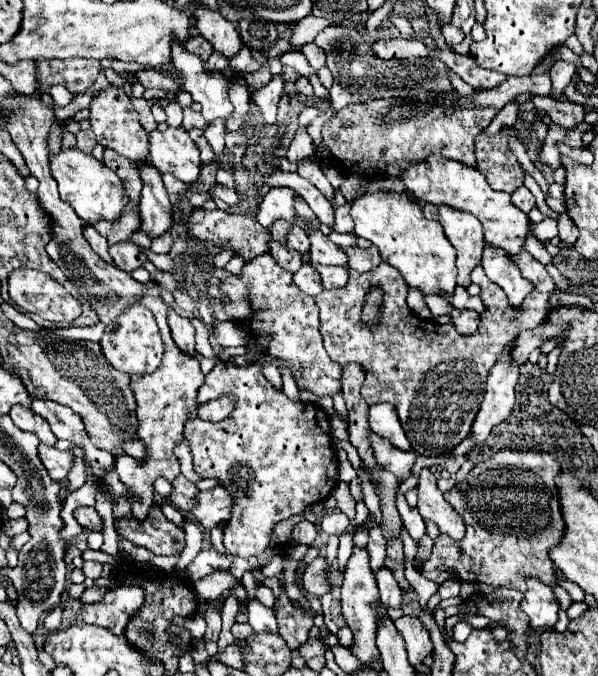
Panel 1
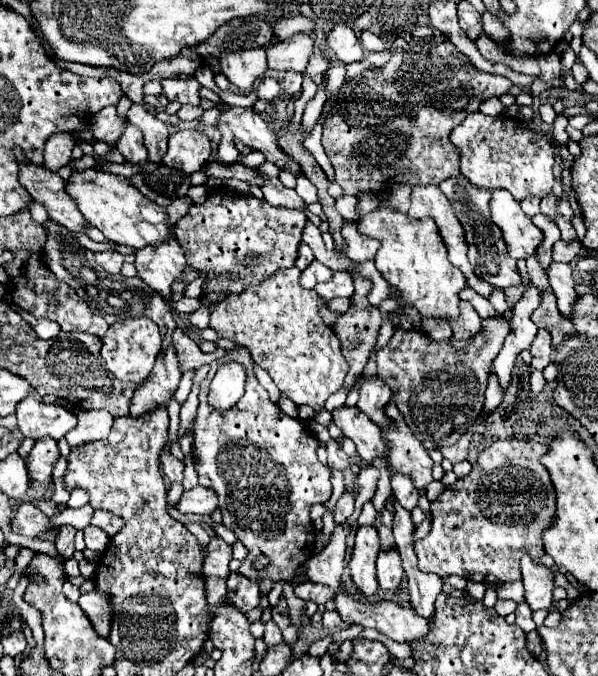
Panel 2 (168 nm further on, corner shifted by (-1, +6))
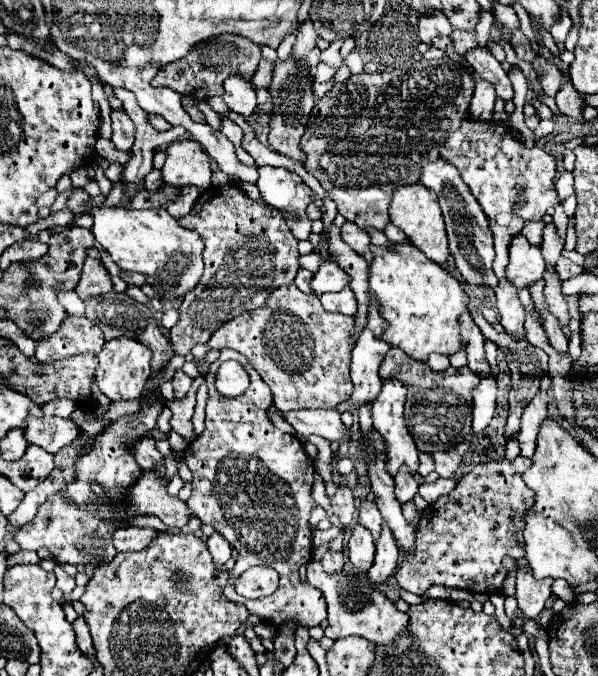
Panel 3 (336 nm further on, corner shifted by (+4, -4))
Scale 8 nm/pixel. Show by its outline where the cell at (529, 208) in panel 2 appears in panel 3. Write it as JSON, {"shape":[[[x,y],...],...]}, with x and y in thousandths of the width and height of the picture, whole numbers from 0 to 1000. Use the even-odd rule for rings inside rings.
{"shape":[[[888,328],[875,337],[875,349],[895,361],[895,364],[905,364],[908,358],[908,337],[911,337],[911,328]]]}

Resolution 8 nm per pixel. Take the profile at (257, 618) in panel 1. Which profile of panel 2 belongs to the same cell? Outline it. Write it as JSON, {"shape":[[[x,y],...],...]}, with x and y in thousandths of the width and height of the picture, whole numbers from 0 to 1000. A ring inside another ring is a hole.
{"shape":[[[458,917],[445,920],[445,935],[441,935],[441,950],[445,950],[448,956],[455,956],[455,953],[462,953],[462,950],[472,950],[472,935],[468,935],[468,929],[465,929],[465,923],[462,923]]]}

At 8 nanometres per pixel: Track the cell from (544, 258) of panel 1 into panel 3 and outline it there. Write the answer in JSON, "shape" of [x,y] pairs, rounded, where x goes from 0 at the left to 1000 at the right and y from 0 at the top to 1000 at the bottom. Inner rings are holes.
{"shape":[[[952,473],[952,485],[955,485],[955,500],[952,500],[952,527],[958,533],[958,538],[968,533],[972,527],[972,494],[968,494],[968,473]]]}

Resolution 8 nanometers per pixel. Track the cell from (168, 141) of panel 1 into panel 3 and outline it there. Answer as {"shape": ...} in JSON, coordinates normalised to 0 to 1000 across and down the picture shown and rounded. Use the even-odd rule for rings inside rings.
{"shape":[[[326,207],[289,210],[276,222],[279,237],[269,251],[279,275],[323,272],[333,281],[353,275],[353,234]]]}

